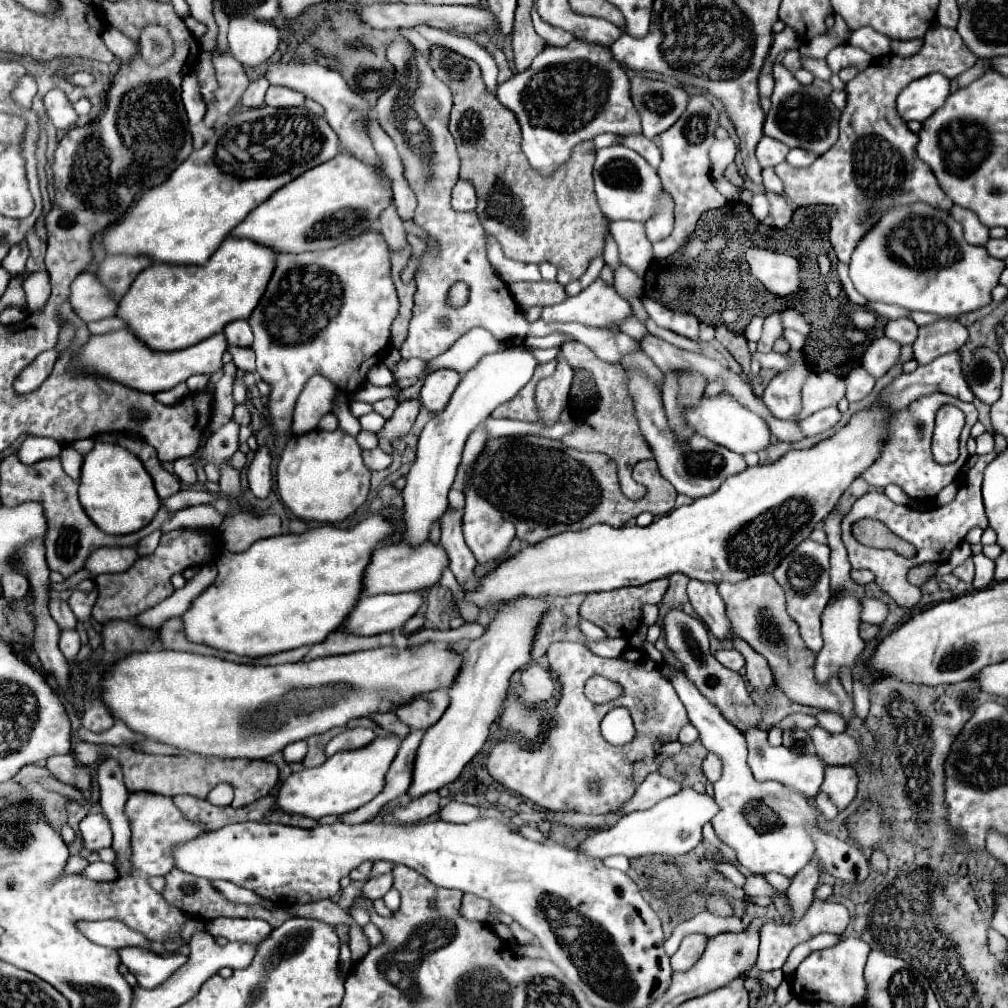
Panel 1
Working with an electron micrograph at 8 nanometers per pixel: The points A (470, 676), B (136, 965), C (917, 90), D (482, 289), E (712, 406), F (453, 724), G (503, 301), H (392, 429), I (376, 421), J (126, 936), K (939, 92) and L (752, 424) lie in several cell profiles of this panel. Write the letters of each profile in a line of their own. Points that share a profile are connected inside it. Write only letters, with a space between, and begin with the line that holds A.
A F
B
C K
D G
E L
H
I
J

